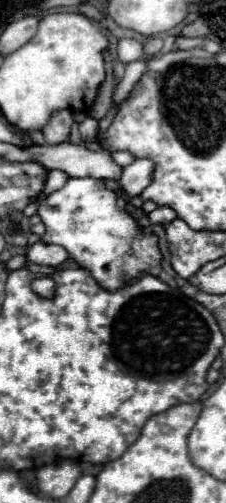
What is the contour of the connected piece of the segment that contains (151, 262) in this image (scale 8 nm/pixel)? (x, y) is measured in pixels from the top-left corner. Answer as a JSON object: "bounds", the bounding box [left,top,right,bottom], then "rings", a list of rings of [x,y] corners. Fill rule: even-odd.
{"bounds":[37,179,163,291],"rings":[[[69,179],[65,187],[51,193],[37,209],[45,223],[45,243],[61,245],[73,263],[87,269],[93,279],[107,291],[117,291],[135,277],[159,275],[163,257],[159,253],[157,235],[143,233],[139,221],[125,209],[117,207],[117,193],[103,179]]]}

